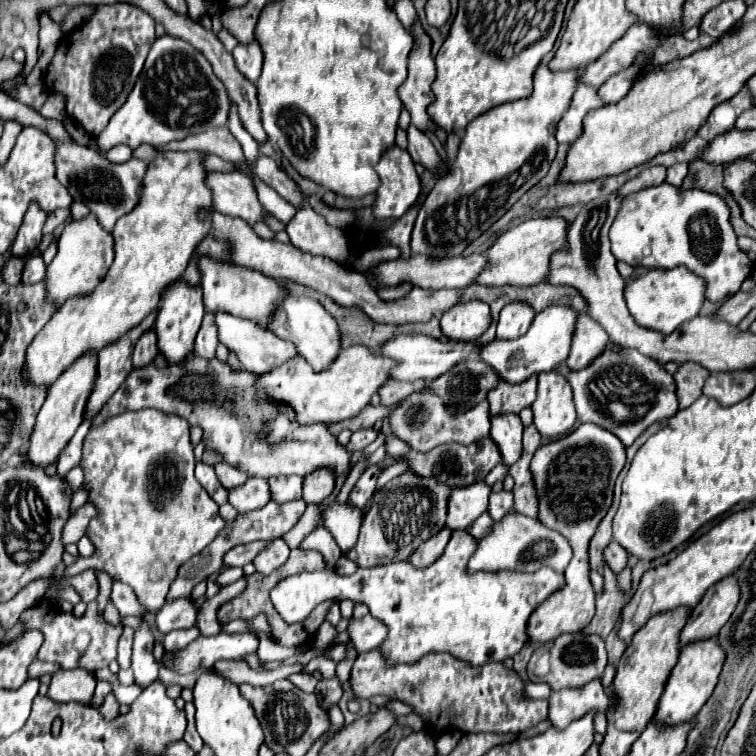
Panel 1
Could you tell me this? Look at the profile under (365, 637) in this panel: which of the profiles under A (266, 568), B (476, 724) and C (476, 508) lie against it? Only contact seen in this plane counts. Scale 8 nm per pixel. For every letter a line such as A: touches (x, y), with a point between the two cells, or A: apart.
A: apart
B: touches (366, 651)
C: apart

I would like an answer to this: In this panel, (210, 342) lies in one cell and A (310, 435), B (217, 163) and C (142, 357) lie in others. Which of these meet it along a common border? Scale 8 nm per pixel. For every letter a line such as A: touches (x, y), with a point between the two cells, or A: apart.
A: touches (203, 358)
B: apart
C: apart

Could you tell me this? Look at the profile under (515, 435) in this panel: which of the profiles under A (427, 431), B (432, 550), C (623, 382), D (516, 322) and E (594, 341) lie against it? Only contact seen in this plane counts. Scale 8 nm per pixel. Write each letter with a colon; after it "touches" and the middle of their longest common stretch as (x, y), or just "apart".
A: touches (490, 426)
B: apart
C: apart
D: apart
E: apart

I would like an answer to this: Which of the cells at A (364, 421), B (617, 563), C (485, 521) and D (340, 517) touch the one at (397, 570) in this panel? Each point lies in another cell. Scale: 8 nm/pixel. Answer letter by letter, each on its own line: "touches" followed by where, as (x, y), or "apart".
A: apart
B: apart
C: touches (470, 534)
D: touches (334, 539)

